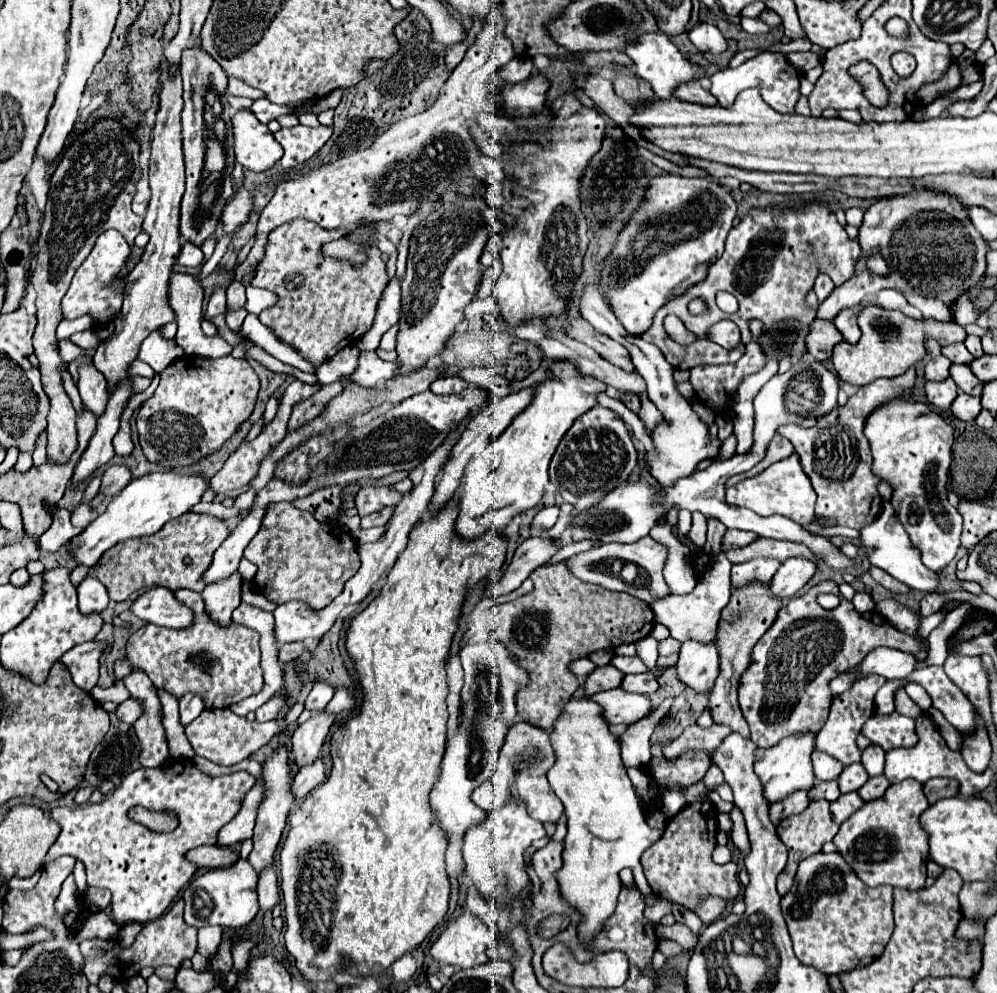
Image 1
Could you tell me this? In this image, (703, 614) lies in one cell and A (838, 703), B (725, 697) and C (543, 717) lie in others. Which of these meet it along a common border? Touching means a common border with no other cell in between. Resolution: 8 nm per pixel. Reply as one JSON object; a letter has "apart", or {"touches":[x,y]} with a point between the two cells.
{"A":"apart","B":{"touches":[722,612]},"C":{"touches":[653,612]}}

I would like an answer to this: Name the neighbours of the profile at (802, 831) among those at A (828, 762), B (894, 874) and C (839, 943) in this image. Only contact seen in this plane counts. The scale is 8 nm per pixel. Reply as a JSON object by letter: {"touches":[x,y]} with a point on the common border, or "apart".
{"A":"apart","B":{"touches":[835,833]},"C":{"touches":[803,859]}}

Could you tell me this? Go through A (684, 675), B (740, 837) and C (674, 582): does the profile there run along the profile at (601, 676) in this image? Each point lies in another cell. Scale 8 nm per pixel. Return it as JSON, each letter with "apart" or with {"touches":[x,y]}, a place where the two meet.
{"A":"apart","B":"apart","C":"apart"}

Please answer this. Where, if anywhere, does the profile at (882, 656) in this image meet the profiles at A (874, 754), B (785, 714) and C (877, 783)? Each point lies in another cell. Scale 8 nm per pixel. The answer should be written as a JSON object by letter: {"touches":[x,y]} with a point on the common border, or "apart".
{"A":"apart","B":{"touches":[890,647]},"C":"apart"}

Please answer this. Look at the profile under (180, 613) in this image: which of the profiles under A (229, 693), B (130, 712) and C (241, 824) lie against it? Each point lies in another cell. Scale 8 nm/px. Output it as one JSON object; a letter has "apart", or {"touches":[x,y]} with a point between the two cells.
{"A":{"touches":[173,627]},"B":"apart","C":"apart"}

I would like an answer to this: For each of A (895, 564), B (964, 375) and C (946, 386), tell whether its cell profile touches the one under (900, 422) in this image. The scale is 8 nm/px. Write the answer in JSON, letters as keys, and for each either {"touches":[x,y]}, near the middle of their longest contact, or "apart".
{"A":{"touches":[910,540]},"B":"apart","C":{"touches":[935,407]}}

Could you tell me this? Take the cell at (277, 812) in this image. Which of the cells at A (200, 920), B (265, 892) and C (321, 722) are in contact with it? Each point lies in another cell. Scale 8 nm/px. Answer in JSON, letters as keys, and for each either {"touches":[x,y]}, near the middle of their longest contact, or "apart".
{"A":{"touches":[252,866]},"B":{"touches":[265,868]},"C":{"touches":[289,756]}}

